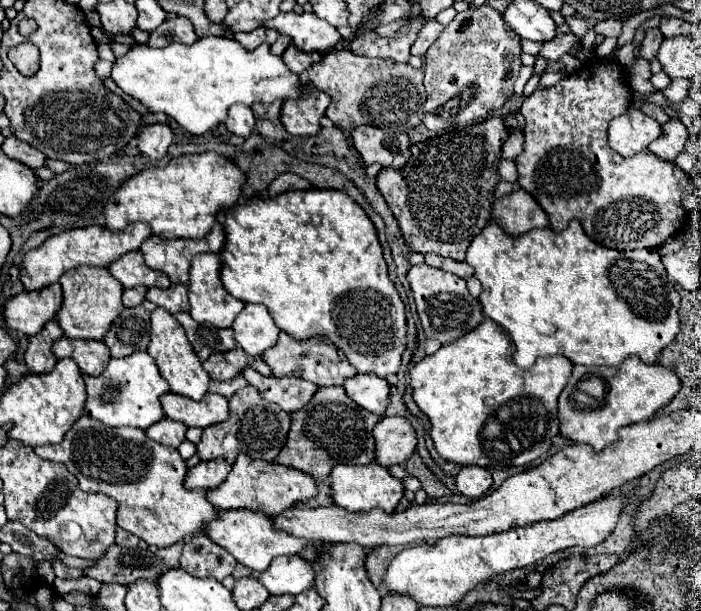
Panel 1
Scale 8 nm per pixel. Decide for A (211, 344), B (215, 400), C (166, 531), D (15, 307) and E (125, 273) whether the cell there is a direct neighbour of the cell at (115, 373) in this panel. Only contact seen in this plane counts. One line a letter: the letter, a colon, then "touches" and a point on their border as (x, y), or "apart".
A: apart
B: touches (160, 403)
C: touches (110, 425)
D: apart
E: apart

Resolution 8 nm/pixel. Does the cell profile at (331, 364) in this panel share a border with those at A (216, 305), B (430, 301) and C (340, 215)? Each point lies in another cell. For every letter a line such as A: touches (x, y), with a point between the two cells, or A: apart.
A: apart
B: apart
C: touches (329, 341)

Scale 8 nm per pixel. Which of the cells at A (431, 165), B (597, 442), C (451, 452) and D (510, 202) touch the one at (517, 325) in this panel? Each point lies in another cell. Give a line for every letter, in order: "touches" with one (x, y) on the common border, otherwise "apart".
A: touches (473, 238)
B: touches (619, 364)
C: touches (515, 347)
D: touches (518, 235)

